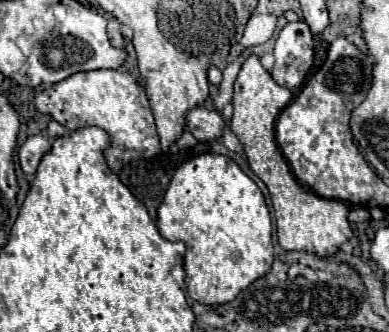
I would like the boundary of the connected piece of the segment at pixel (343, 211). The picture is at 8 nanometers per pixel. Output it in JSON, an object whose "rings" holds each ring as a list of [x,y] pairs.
{"rings":[[[249,55],[241,65],[241,71],[235,79],[233,91],[233,117],[231,131],[241,141],[249,167],[253,173],[267,185],[271,203],[277,219],[277,239],[283,249],[305,249],[309,253],[317,253],[319,257],[331,255],[345,243],[353,233],[347,221],[349,207],[343,201],[325,199],[305,189],[297,177],[291,173],[285,157],[281,155],[275,141],[275,121],[283,107],[289,105],[293,93],[287,87],[281,87],[273,81],[269,71],[261,65],[257,55]]]}

